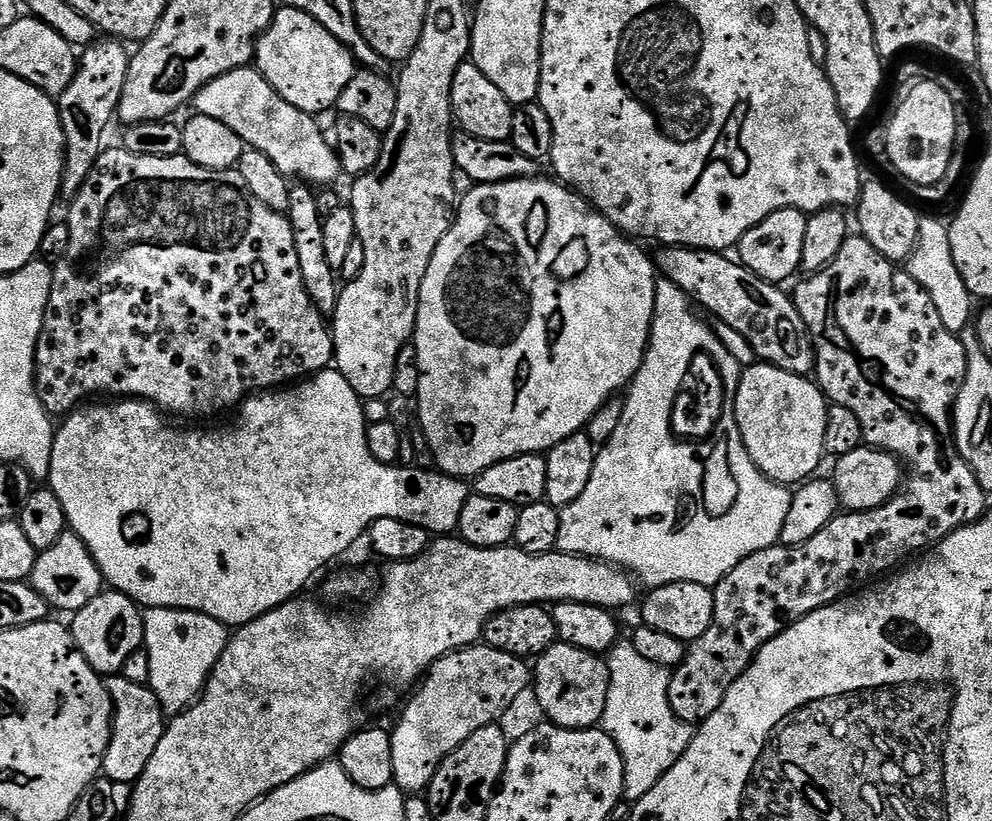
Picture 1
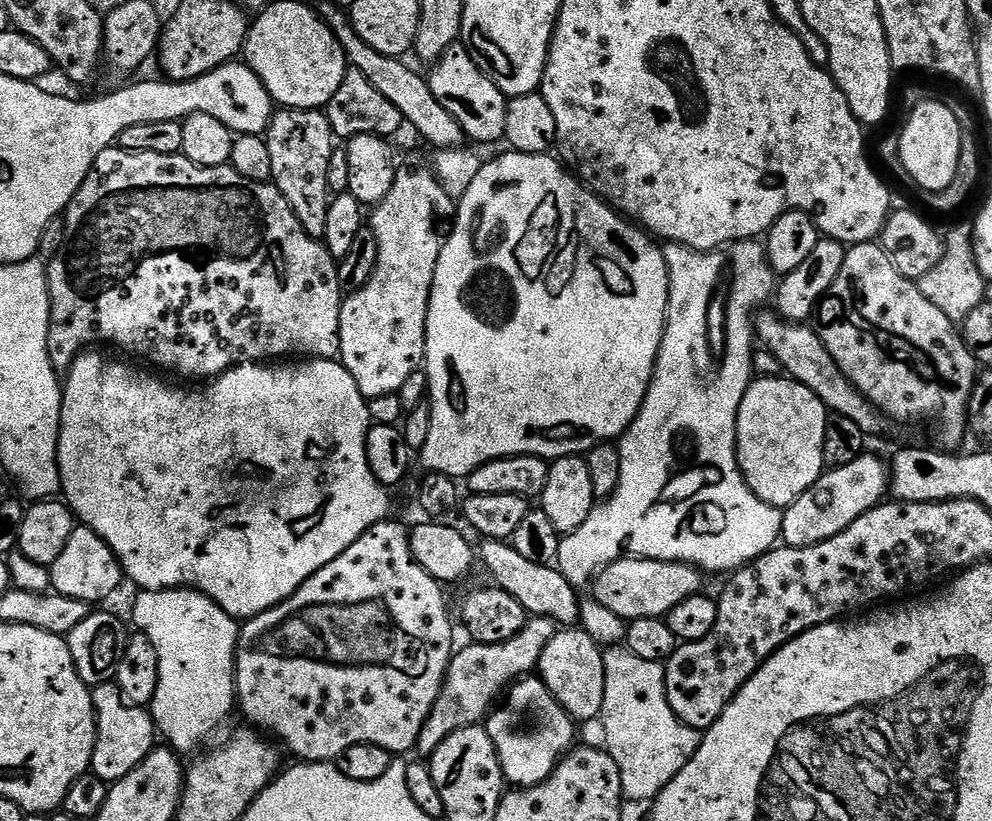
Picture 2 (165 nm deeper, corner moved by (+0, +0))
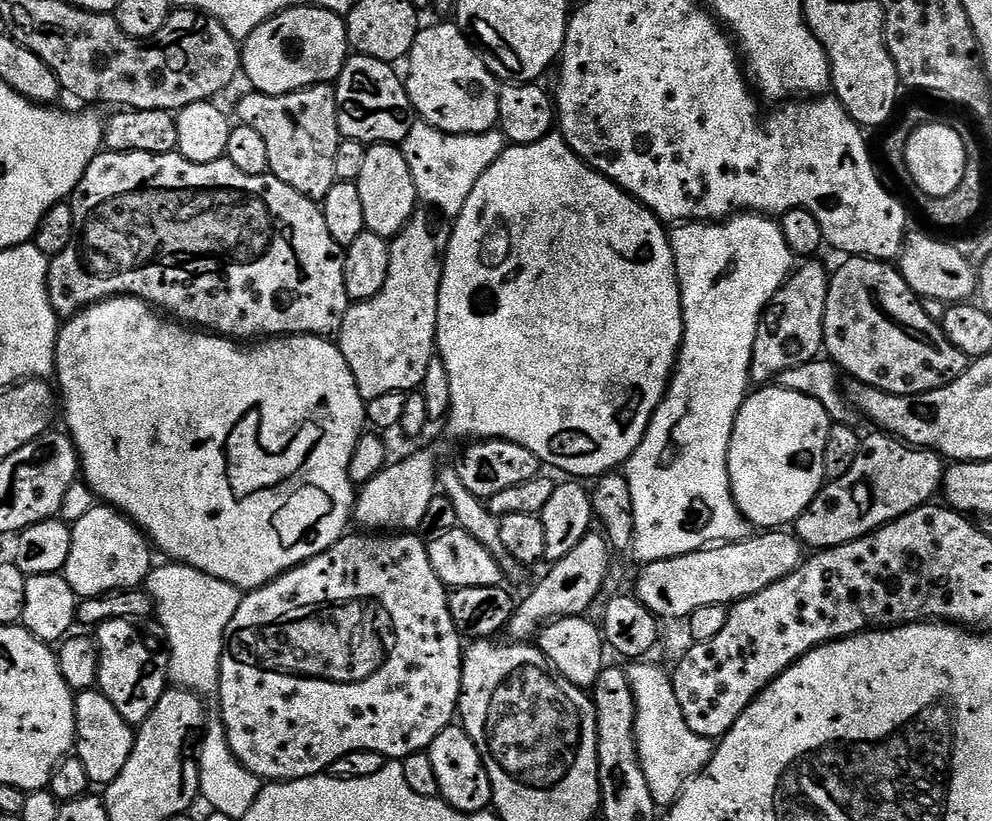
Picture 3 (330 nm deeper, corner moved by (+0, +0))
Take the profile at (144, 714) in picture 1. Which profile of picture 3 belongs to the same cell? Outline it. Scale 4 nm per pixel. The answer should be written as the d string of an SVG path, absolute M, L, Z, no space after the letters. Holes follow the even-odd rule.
M84 690L76 696L76 743L74 752L80 757L82 766L86 766L86 774L91 778L93 785L107 786L114 782L114 778L118 778L118 774L122 774L126 761L129 760L130 754L134 750L135 741L136 732L133 725L128 724L126 718L122 718L122 714L118 714L118 710L114 710L114 702L110 702L110 698L106 698L98 690Z

